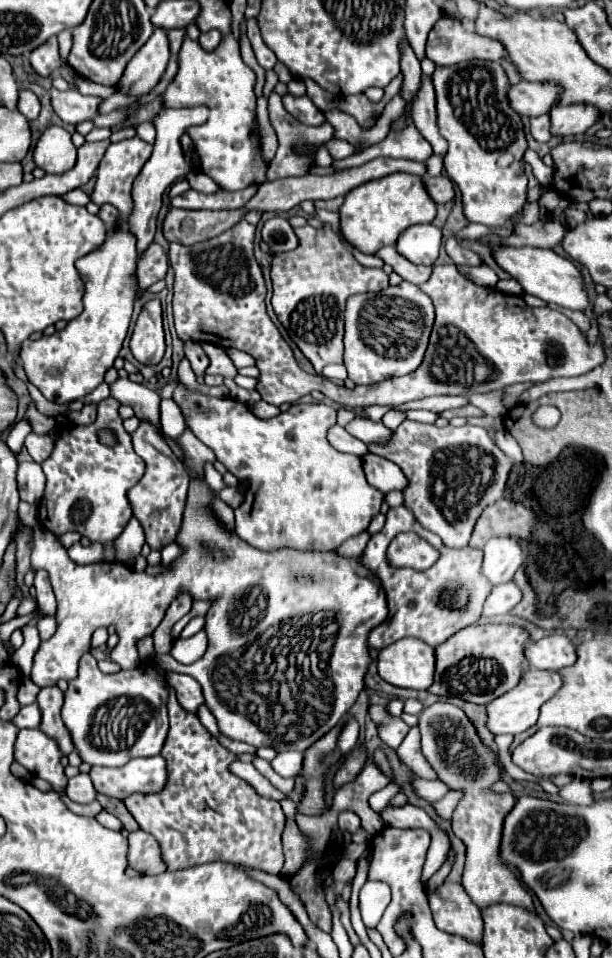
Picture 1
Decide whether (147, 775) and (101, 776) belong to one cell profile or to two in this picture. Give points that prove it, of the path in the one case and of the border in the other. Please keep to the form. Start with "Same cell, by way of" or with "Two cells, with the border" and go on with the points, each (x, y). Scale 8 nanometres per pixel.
Same cell, by way of (127, 781), (116, 776)

